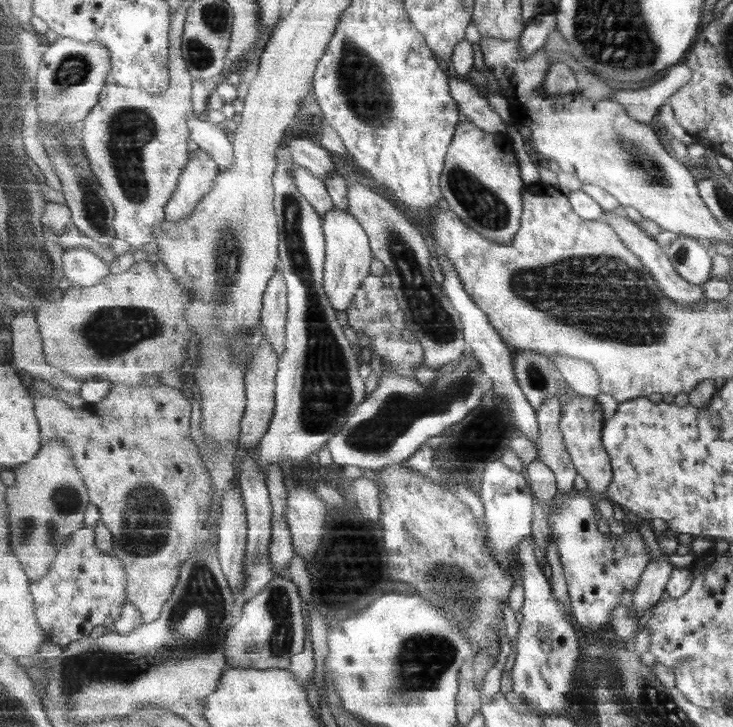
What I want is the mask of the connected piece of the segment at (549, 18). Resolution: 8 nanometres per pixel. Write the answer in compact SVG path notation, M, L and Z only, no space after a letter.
M555 14L537 16L535 20L527 22L525 31L519 39L524 55L530 57L543 49L548 43L549 36L555 31L557 31Z

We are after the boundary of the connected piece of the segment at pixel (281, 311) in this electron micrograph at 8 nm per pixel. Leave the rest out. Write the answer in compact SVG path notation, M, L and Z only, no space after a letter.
M278 265L278 272L269 281L264 296L262 325L266 339L275 347L277 357L283 357L287 348L288 284Z

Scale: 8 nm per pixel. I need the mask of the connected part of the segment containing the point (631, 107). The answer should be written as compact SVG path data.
M678 63L675 68L669 68L666 75L651 86L631 88L613 92L613 100L623 103L629 116L639 122L649 124L657 116L660 108L667 102L671 103L672 96L692 79L692 70L688 64Z

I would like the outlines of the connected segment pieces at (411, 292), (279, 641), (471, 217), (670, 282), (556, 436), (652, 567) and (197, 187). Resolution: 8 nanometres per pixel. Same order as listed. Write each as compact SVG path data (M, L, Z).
M350 182L348 203L348 211L368 232L374 256L385 266L385 276L389 286L396 292L409 330L424 348L424 365L439 371L445 364L459 360L470 350L464 339L464 323L452 300L443 292L443 286L433 280L431 252L425 236L415 228L411 220L407 220L405 210L399 210L399 206L393 206L387 198L373 192L366 185Z
M276 576L261 592L242 607L241 618L225 637L226 657L235 668L281 668L292 666L292 656L299 655L305 645L305 616L299 588L287 576Z
M463 118L448 150L440 187L442 198L447 201L449 208L465 221L465 224L499 244L511 244L513 239L516 238L524 216L524 192L527 190L527 185L521 180L514 144L506 132L485 132L476 124L471 123L469 119Z
M611 210L604 211L606 212L606 222L612 225L621 240L627 244L627 248L636 253L644 261L644 265L649 269L649 272L652 272L652 275L656 277L657 284L660 284L662 290L661 294L664 292L664 296L670 296L671 300L676 300L676 302L684 306L695 306L705 299L703 289L700 286L691 284L688 280L685 280L685 277L680 275L680 272L677 272L676 265L672 263L672 259L668 256L666 247L657 244L653 237L640 227L639 223L633 222L628 217L619 217Z
M553 396L537 411L539 422L539 458L547 463L556 474L559 497L573 495L578 470L567 450L564 435L561 433L561 418L564 400Z
M652 559L648 564L636 591L632 594L632 608L636 619L660 602L674 570L673 564L665 559Z
M201 148L191 152L192 159L180 176L177 190L165 207L167 221L179 222L192 215L197 205L209 194L220 175L220 168Z

